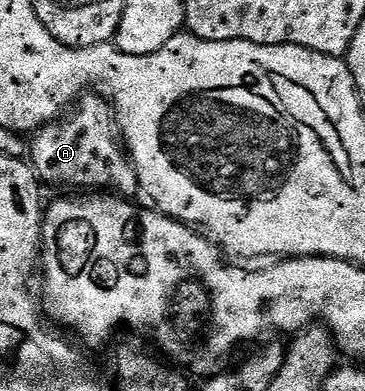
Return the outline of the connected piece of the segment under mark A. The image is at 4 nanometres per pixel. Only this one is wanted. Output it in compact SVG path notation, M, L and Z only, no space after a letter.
M98 92L84 93L74 103L70 113L35 131L29 142L29 162L40 183L64 186L67 189L64 191L67 192L118 192L127 200L134 199L134 194L140 193L135 165L125 153L113 125L113 107L110 101Z

